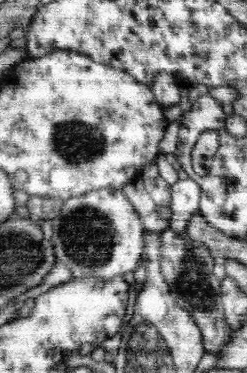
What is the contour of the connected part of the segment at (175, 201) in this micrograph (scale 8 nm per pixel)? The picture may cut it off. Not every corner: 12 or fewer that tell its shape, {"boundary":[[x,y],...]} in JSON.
{"boundary":[[192,179],[171,185],[169,227],[187,233],[199,211],[200,186]]}

